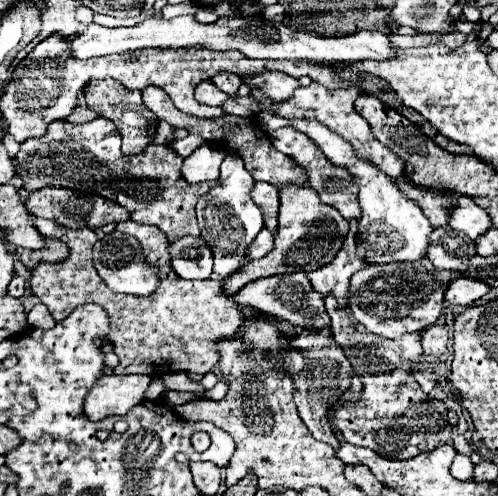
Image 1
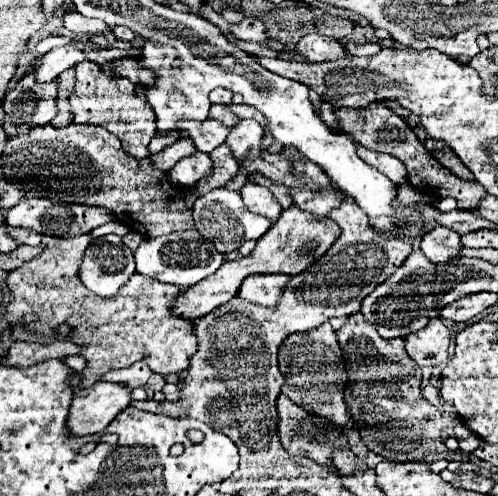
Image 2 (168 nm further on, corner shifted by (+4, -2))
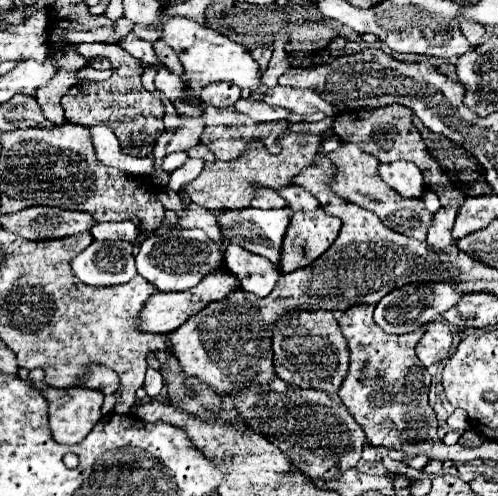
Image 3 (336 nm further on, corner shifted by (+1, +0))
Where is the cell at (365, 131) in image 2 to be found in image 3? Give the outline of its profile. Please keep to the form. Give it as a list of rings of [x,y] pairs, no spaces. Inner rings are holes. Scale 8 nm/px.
[[[391,104],[391,106],[383,106],[377,108],[375,112],[361,112],[359,116],[355,112],[345,112],[341,116],[335,118],[333,122],[333,132],[343,140],[343,142],[353,142],[357,144],[363,152],[375,156],[379,162],[383,164],[391,164],[395,160],[409,160],[413,164],[419,166],[419,170],[425,176],[425,184],[429,190],[433,190],[441,204],[463,204],[465,200],[465,192],[459,190],[457,186],[451,184],[451,180],[441,172],[441,168],[437,166],[437,162],[431,158],[431,154],[427,152],[427,146],[419,134],[419,130],[413,126],[413,112],[407,106],[401,104]]]

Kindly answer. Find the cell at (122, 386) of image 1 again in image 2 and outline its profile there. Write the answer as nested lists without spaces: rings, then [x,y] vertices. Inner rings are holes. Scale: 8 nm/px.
[[[98,380],[90,388],[80,388],[70,404],[70,432],[76,436],[102,432],[120,410],[130,406],[130,402],[132,388],[126,384]]]

